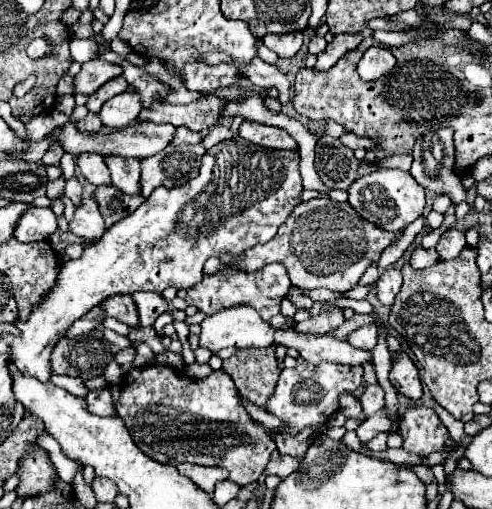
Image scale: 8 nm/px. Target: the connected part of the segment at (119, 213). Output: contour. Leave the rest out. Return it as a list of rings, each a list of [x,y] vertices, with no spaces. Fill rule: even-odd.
[[[99,186],[93,192],[93,200],[99,204],[99,212],[105,220],[105,226],[113,226],[117,220],[125,218],[129,212],[139,208],[139,204],[145,200],[141,194],[127,196],[115,186]]]

